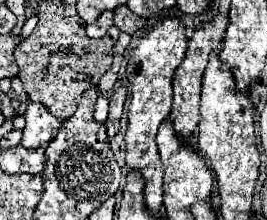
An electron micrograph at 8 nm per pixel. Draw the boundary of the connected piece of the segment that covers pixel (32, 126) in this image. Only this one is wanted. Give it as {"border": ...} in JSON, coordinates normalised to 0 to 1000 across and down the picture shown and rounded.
{"border":[[[109,468],[94,505],[101,568],[86,586],[86,641],[79,659],[101,677],[139,677],[139,668],[176,668],[184,641],[213,614],[228,586],[228,550],[169,495],[154,468]]]}

